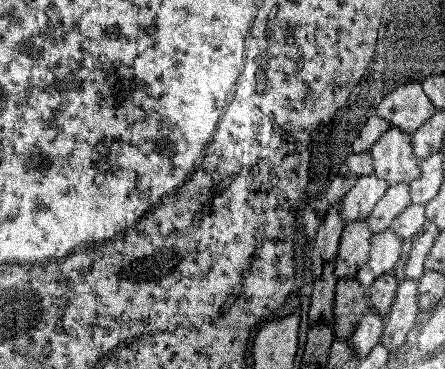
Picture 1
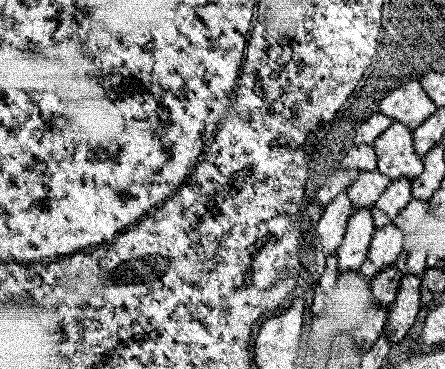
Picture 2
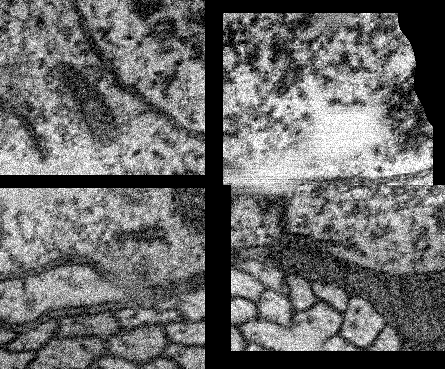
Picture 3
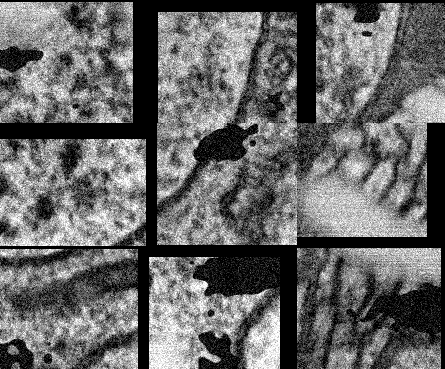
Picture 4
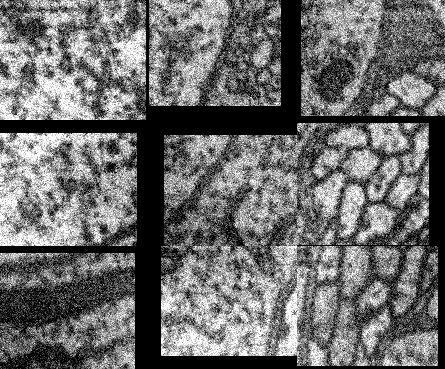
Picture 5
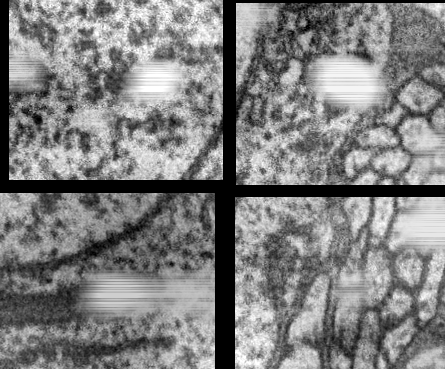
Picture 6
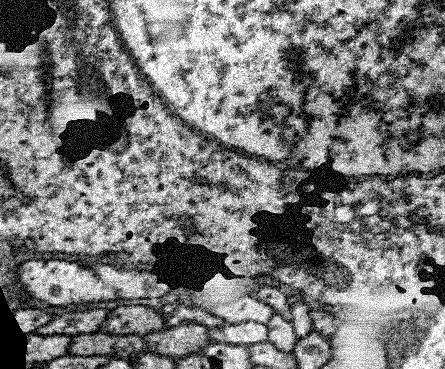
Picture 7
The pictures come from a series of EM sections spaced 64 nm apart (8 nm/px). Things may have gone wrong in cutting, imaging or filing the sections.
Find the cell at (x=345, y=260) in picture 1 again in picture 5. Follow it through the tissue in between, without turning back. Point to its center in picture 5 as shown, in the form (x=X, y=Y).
(x=352, y=206)

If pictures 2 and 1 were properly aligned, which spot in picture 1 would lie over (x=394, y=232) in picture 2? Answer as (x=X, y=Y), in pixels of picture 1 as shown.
(x=394, y=232)

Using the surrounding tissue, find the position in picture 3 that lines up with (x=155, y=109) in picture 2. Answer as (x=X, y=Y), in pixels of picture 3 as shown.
(x=264, y=111)

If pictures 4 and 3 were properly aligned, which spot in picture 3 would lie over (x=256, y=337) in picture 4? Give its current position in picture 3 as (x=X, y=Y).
(x=82, y=276)

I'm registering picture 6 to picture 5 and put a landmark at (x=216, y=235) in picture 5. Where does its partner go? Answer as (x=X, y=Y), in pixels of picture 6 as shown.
(x=193, y=231)

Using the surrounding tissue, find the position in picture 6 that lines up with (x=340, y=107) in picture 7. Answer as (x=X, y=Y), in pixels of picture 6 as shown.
(x=177, y=49)

